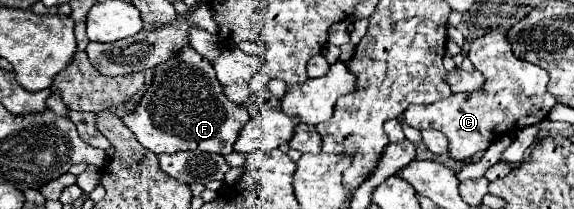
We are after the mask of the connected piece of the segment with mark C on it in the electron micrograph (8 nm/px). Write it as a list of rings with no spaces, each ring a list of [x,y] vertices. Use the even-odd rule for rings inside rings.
[[[491,32],[473,40],[467,58],[476,70],[483,73],[485,82],[475,92],[451,94],[439,102],[427,106],[409,106],[403,118],[417,130],[439,130],[449,138],[449,158],[461,164],[473,162],[479,152],[485,152],[499,136],[513,134],[525,126],[533,126],[547,118],[551,108],[557,104],[555,96],[547,90],[549,76],[543,68],[515,58],[511,42],[503,32]],[[505,74],[521,74],[505,76]]]

